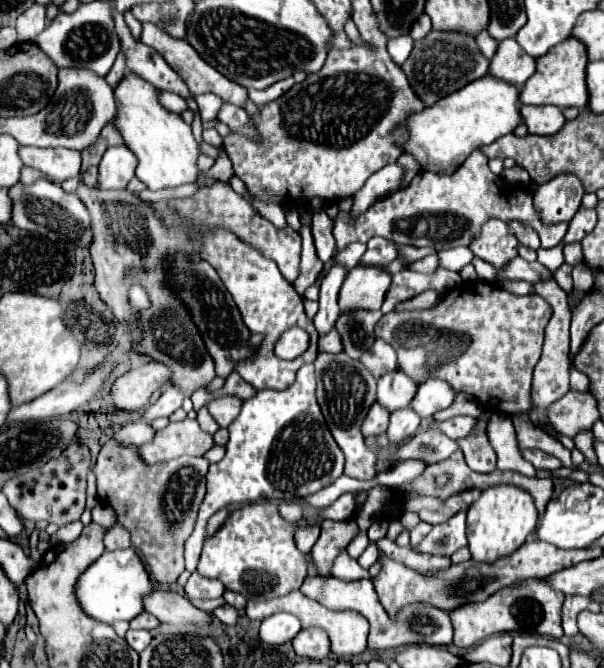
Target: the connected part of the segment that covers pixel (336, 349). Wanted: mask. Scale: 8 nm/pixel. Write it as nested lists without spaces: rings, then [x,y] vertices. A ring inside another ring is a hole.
[[[336,329],[328,331],[326,335],[320,335],[318,351],[320,353],[340,353],[342,351],[342,341],[340,341],[340,335]]]

